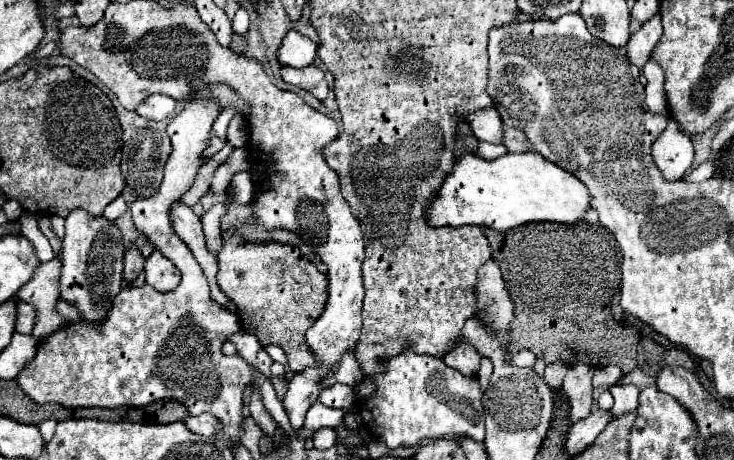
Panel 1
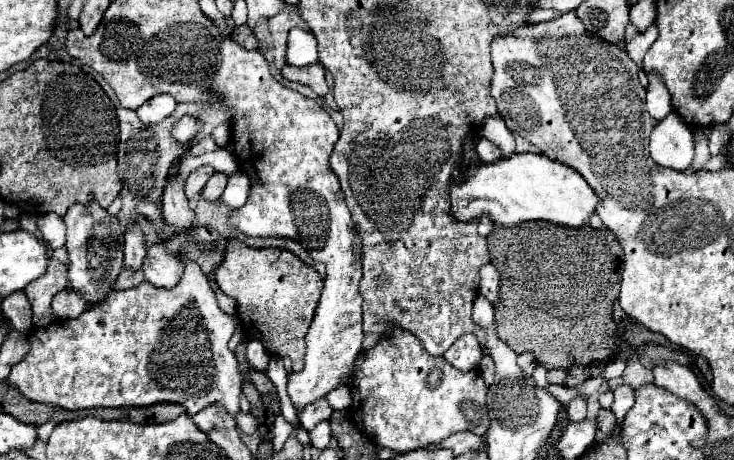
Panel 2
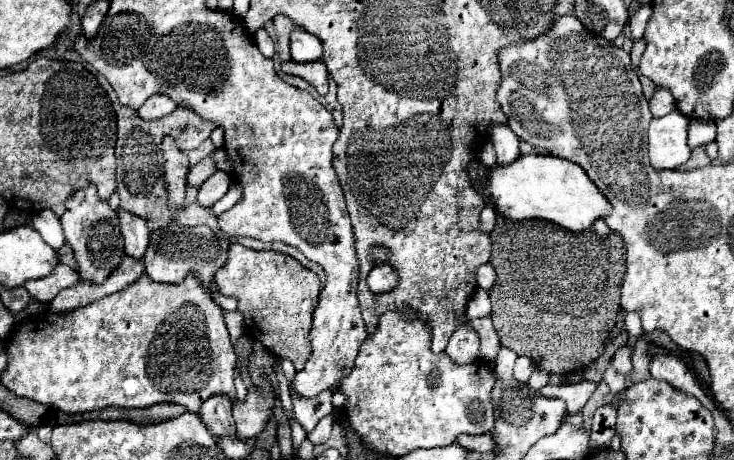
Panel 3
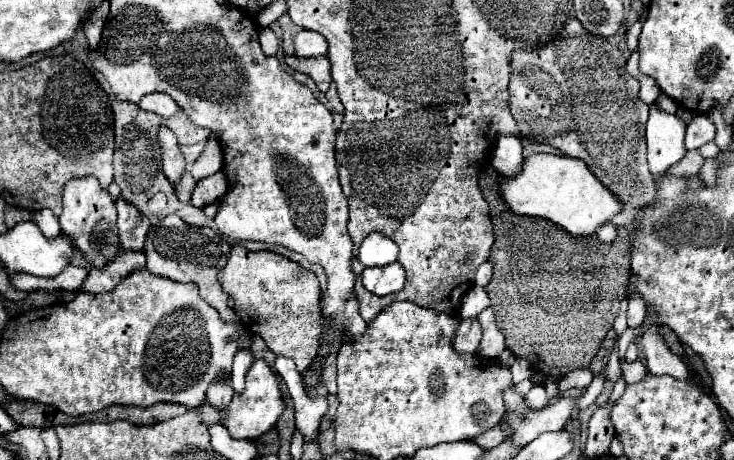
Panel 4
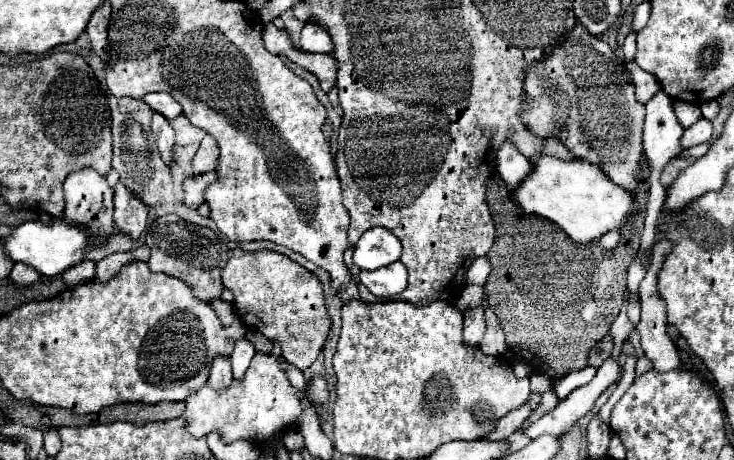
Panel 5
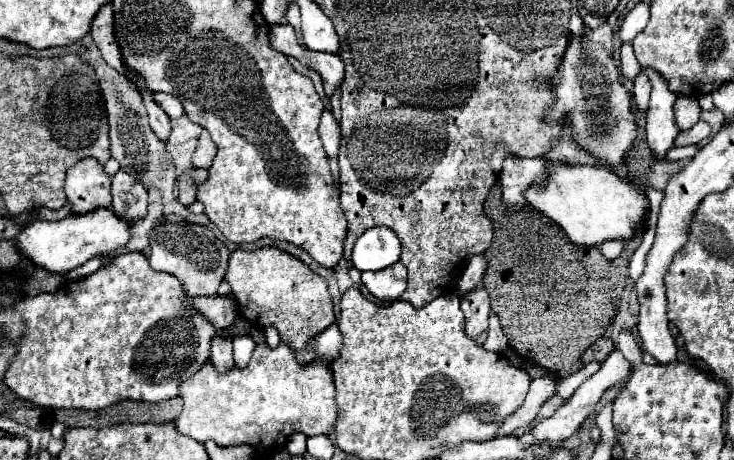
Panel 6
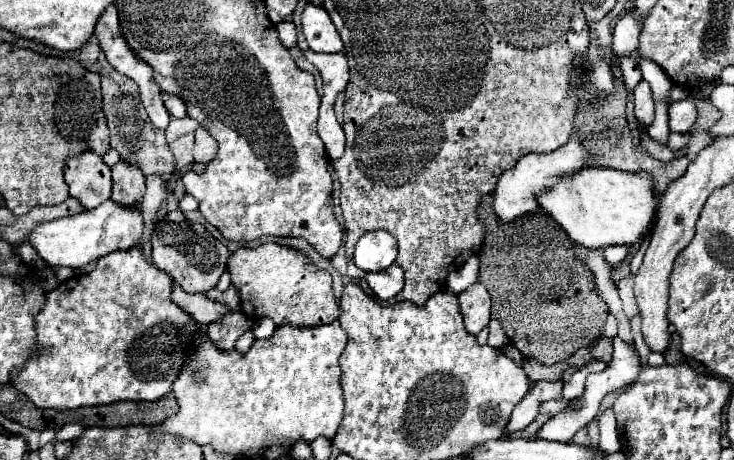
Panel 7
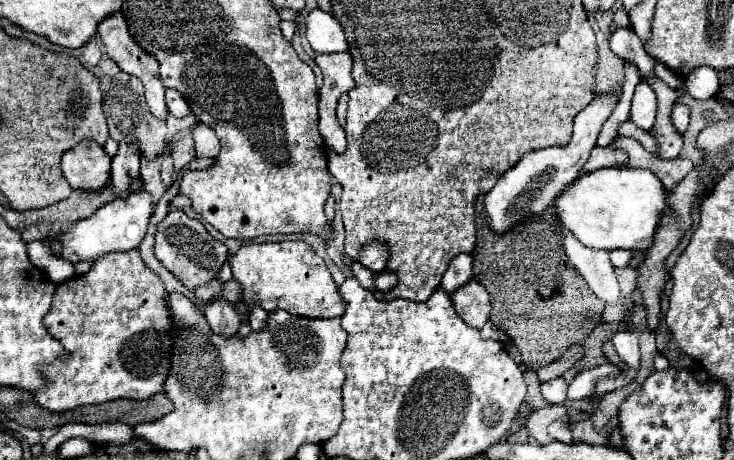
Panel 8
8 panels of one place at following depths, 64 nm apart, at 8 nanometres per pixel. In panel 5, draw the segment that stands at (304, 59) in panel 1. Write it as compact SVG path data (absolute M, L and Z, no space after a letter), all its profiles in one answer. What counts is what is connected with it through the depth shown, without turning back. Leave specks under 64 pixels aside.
M306 22L300 33L300 48L304 52L326 52L334 50L334 42L328 30L316 22Z

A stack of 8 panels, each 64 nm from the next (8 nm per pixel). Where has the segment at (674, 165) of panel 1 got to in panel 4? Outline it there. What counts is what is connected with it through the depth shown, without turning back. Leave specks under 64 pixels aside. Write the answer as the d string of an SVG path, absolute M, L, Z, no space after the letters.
M650 104L650 116L646 124L648 166L658 180L672 164L680 162L686 154L684 148L686 124L676 116L664 112L658 104Z

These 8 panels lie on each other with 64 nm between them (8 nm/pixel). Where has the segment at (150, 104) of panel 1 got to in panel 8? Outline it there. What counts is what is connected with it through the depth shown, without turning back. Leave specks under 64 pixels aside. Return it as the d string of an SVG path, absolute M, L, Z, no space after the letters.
M166 90L166 106L170 110L170 114L174 114L176 118L184 118L190 114L190 106L188 102L182 98L182 94L178 94L178 90Z

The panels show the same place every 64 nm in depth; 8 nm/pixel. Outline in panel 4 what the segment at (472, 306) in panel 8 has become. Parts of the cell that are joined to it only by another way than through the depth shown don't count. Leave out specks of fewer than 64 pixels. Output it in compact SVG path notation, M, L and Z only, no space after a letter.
M466 318L460 322L454 334L454 348L464 354L472 354L478 350L480 338L482 338L482 326L478 318Z

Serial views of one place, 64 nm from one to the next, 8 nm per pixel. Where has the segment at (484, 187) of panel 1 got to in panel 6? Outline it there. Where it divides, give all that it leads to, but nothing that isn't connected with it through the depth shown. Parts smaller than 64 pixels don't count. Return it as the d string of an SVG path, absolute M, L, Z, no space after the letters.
M550 166L550 174L544 186L530 186L526 190L526 202L552 218L574 244L598 246L608 240L630 240L636 230L642 228L650 200L646 194L620 178L610 168L594 166Z

